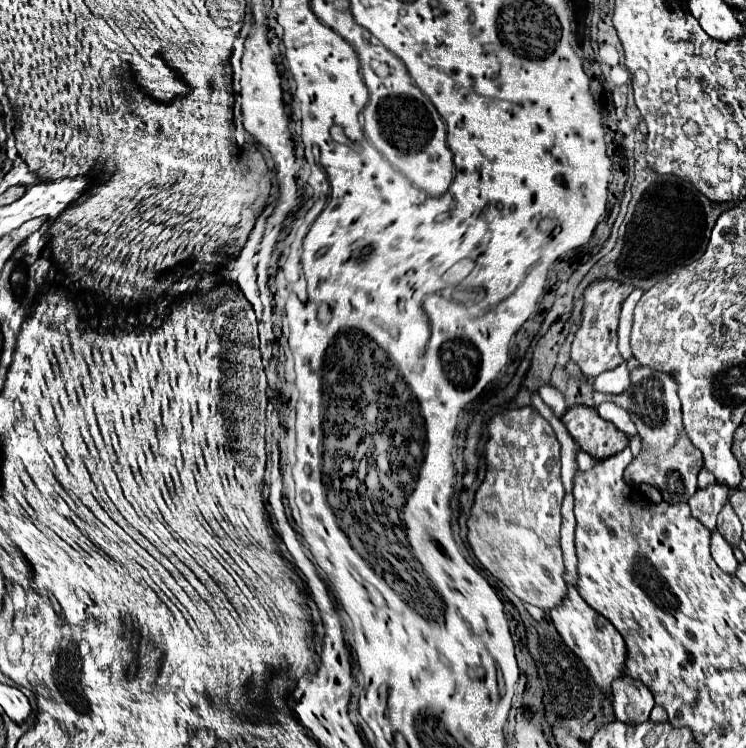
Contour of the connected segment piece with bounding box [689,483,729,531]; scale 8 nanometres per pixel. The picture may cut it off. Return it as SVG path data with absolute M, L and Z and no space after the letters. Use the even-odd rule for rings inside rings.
M715 483L707 489L699 489L691 499L689 499L689 507L693 517L697 517L709 531L715 531L715 521L719 515L719 509L723 507L723 501L729 499L727 489L723 489L723 485Z

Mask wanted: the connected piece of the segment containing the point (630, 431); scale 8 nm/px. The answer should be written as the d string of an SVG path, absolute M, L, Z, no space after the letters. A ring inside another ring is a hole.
M601 403L601 405L597 407L597 413L599 413L605 421L613 423L613 425L615 425L619 431L623 431L627 437L637 435L637 429L635 429L633 421L631 421L631 417L627 415L627 411L625 411L623 407L619 407L619 405L615 405L615 403Z

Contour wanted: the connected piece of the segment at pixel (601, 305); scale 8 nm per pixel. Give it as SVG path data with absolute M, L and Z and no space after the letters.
M595 281L585 289L585 307L583 307L583 321L579 331L575 333L571 345L571 361L577 363L583 375L597 377L603 371L611 371L623 363L623 357L617 349L617 325L623 301L631 293L631 285L623 285L617 281Z

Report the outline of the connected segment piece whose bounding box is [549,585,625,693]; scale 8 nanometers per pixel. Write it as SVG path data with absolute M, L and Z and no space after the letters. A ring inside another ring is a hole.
M567 585L567 597L563 603L555 609L551 609L551 621L557 627L563 641L573 649L573 653L587 665L591 677L595 677L595 683L605 691L611 693L611 681L613 677L623 673L623 659L625 659L625 643L619 637L619 631L599 613L595 613L577 593L575 585Z

